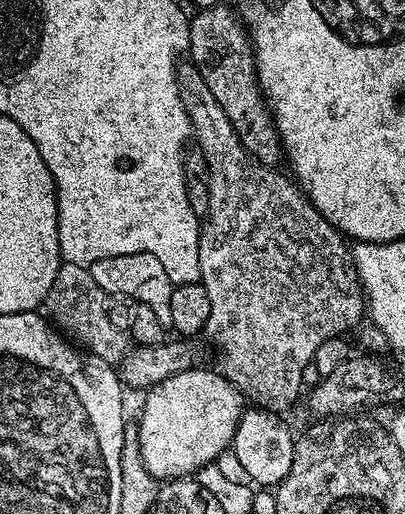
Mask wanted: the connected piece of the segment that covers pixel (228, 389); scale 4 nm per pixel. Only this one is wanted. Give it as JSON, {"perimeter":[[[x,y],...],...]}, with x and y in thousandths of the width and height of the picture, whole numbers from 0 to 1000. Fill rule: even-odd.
{"perimeter":[[[541,720],[452,722],[430,733],[410,733],[388,753],[373,755],[356,776],[356,794],[346,800],[346,879],[360,912],[388,936],[449,932],[481,926],[486,916],[514,901],[528,901],[543,883],[565,875],[580,850],[580,835],[598,802],[598,770],[583,751]]]}

